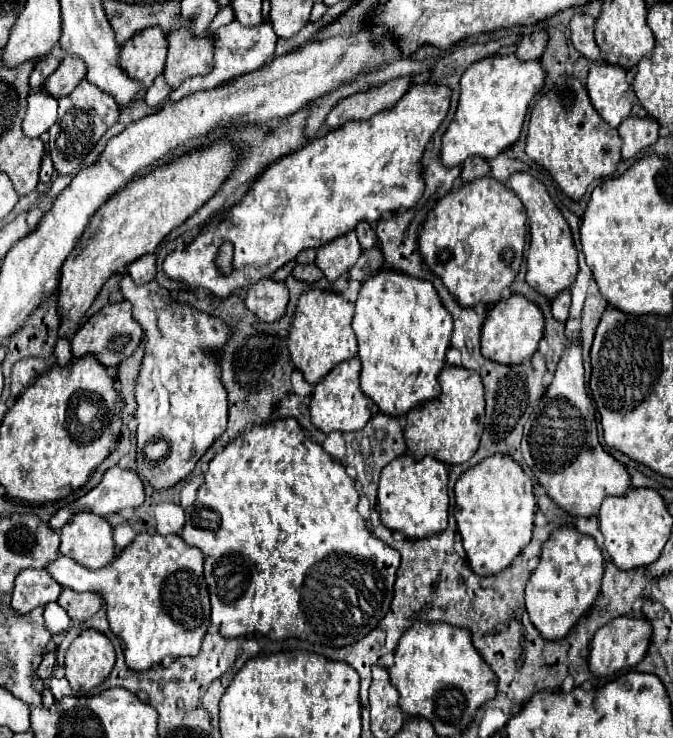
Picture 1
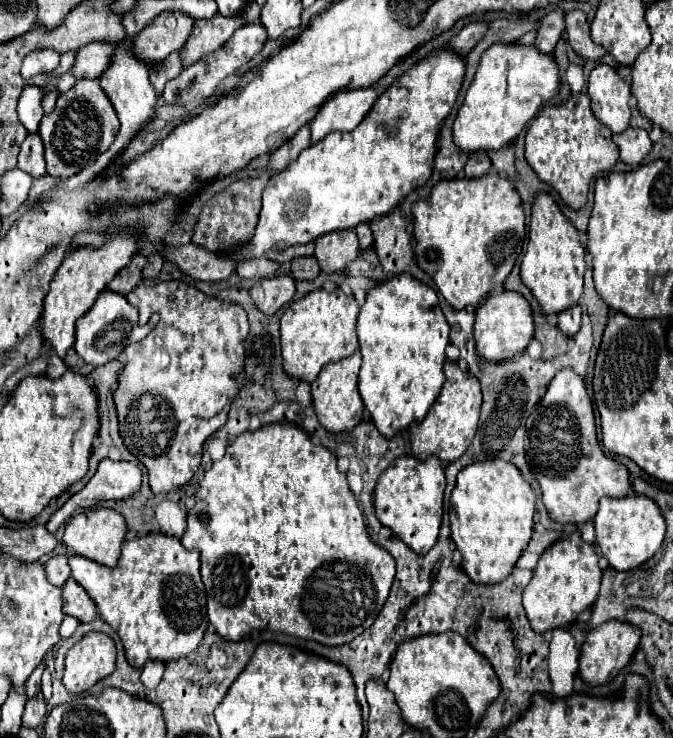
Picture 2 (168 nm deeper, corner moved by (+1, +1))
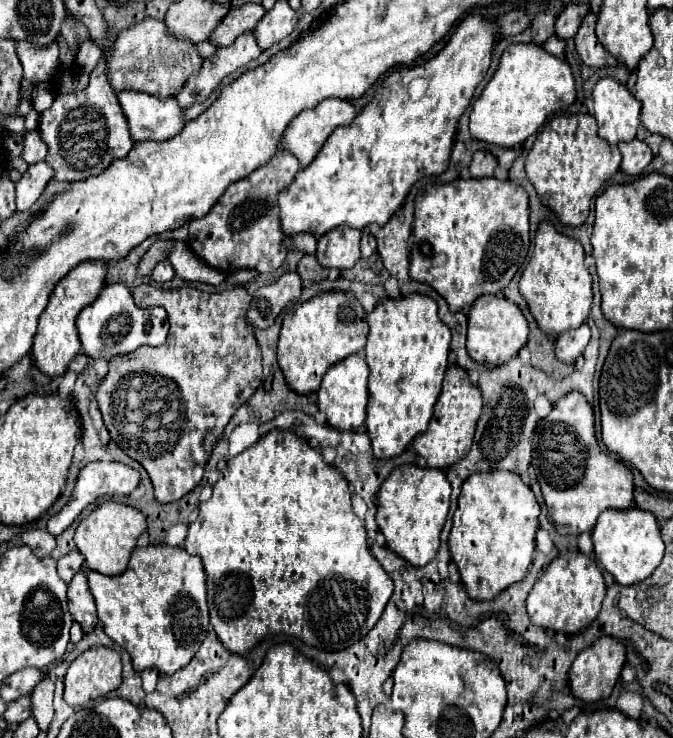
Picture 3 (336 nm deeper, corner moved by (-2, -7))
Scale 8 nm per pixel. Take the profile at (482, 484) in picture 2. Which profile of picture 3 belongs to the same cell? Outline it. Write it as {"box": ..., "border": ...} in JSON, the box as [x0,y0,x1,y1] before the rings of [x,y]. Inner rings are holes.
{"box":[448,472,540,600],"border":[[[474,472],[460,492],[458,508],[452,516],[448,546],[458,566],[462,584],[470,598],[492,600],[508,586],[524,580],[538,532],[540,506],[530,486],[512,472]]]}

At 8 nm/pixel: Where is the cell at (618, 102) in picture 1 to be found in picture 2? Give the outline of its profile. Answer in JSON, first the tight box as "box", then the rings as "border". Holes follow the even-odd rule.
{"box":[587,64,631,134],"border":[[[599,64],[589,74],[587,92],[591,96],[591,110],[605,126],[611,128],[611,132],[619,134],[629,126],[629,98],[631,88],[625,80],[619,78],[617,70]]]}

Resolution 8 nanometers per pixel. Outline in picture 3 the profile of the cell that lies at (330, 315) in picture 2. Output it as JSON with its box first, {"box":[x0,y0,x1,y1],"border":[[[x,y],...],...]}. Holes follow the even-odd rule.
{"box":[278,292,366,394],"border":[[[348,292],[316,294],[308,302],[296,306],[284,316],[278,340],[278,364],[288,386],[298,394],[316,392],[326,370],[346,356],[360,352],[366,344],[366,336],[366,312]]]}

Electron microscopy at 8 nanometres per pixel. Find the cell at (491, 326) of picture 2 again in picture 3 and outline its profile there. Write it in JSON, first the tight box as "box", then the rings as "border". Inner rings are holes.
{"box":[468,294,528,366],"border":[[[482,294],[468,312],[468,354],[472,360],[488,366],[504,364],[518,354],[518,350],[526,344],[528,338],[528,322],[520,308],[506,300],[504,296]]]}

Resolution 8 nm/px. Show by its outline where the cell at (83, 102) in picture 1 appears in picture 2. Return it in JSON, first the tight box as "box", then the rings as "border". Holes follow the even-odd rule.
{"box":[39,80,119,180],"border":[[[79,80],[69,92],[57,98],[57,108],[51,116],[43,118],[39,136],[45,146],[47,174],[67,180],[79,174],[83,168],[91,166],[99,154],[103,154],[115,140],[119,132],[119,120],[113,104],[99,86],[99,80]]]}

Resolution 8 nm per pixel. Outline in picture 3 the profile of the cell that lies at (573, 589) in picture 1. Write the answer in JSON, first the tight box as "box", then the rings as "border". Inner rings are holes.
{"box":[526,552,606,634],"border":[[[564,552],[550,562],[542,578],[534,584],[526,600],[528,616],[540,628],[550,628],[554,632],[564,632],[564,634],[576,634],[588,628],[592,620],[598,616],[604,596],[606,596],[606,584],[596,560],[582,552]]]}

